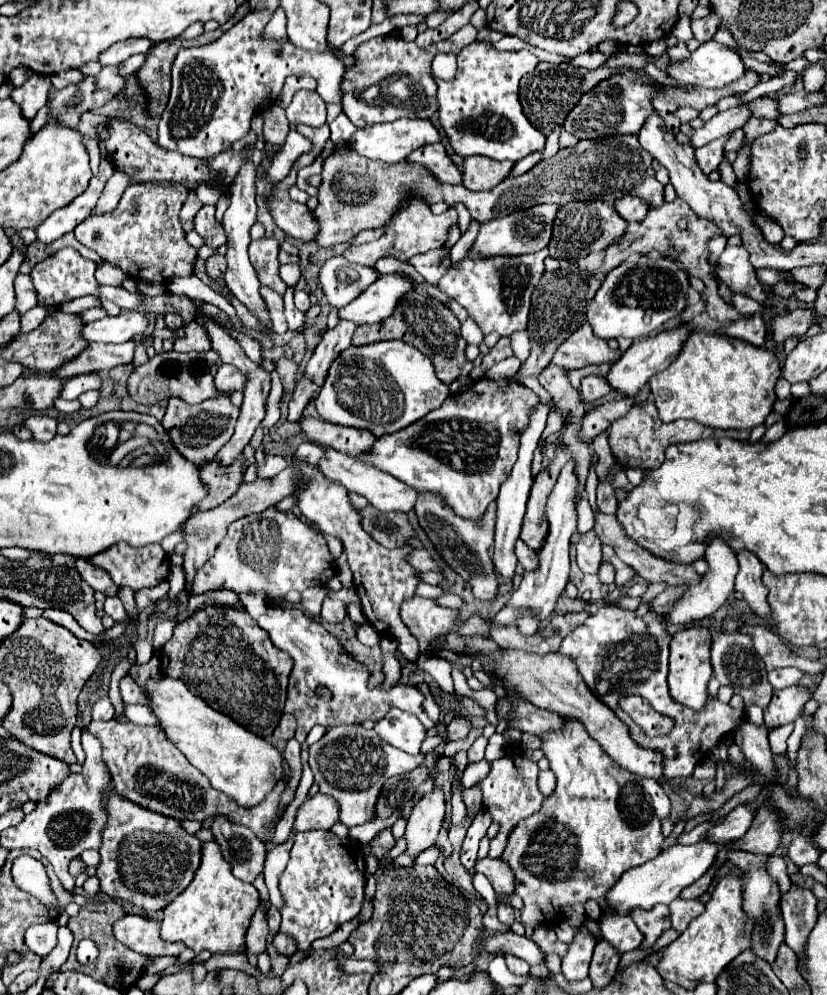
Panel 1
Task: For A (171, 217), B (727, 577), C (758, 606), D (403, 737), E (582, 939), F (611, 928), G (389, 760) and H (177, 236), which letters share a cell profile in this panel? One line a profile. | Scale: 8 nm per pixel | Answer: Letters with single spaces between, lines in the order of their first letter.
A H
B
C
D
E
F
G

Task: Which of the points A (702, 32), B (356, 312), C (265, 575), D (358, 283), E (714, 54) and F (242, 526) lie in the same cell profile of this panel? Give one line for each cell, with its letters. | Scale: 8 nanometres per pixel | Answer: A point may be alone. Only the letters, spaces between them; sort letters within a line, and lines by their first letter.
A
B
C F
D
E

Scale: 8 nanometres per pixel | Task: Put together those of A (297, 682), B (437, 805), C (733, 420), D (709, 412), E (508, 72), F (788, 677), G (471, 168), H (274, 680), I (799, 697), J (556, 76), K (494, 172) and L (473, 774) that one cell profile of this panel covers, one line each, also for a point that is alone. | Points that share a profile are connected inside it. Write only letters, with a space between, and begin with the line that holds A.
A
B
C D
E
F
G K
H
I
J
L

